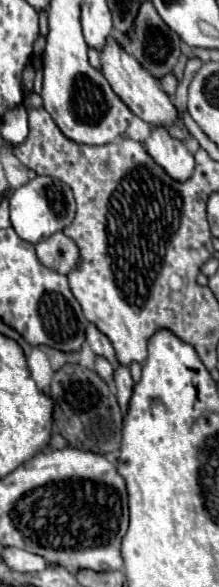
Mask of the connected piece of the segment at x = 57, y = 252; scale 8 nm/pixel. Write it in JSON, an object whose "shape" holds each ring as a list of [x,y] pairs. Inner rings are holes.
{"shape":[[[55,233],[55,237],[41,241],[35,249],[37,249],[39,261],[47,269],[53,269],[61,275],[69,275],[81,261],[79,247],[65,233]]]}

